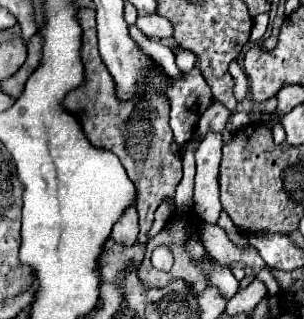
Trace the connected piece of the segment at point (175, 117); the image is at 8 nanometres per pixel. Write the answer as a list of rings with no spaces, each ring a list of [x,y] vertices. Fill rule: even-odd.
[[[198,67],[186,73],[182,79],[170,79],[170,87],[166,91],[170,99],[170,127],[174,131],[174,141],[184,145],[192,139],[200,115],[214,101],[212,91],[202,79]]]

